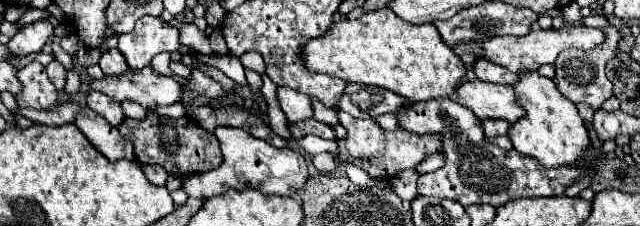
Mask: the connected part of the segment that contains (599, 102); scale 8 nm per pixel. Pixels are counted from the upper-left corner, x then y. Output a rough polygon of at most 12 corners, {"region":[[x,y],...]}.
{"region":[[619,30],[603,48],[567,50],[555,60],[555,82],[573,104],[599,110],[613,96],[605,64]]}

